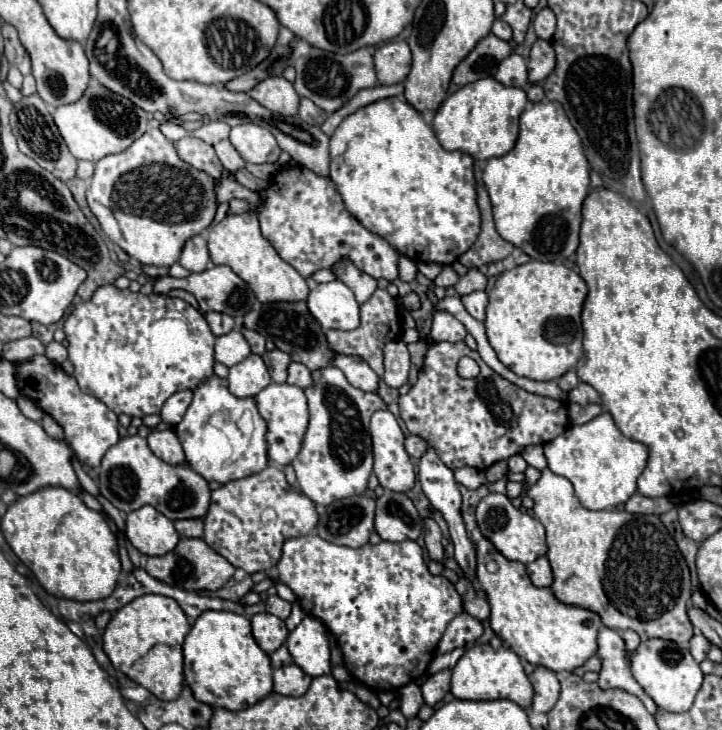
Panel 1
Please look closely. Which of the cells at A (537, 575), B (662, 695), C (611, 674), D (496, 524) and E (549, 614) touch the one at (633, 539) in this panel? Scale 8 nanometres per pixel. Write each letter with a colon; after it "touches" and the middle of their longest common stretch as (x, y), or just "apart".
A: touches (551, 569)
B: touches (666, 639)
C: touches (613, 629)
D: touches (545, 532)
E: touches (577, 605)

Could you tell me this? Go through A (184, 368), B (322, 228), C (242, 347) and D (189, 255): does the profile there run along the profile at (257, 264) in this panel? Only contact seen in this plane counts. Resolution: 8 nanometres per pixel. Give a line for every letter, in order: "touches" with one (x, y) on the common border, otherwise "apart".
A: apart
B: touches (275, 249)
C: apart
D: touches (207, 248)

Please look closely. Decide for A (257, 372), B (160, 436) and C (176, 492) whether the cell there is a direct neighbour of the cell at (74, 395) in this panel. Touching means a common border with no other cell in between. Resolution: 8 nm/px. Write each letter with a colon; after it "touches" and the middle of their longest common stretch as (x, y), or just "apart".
A: apart
B: apart
C: touches (106, 451)

